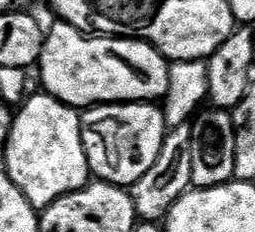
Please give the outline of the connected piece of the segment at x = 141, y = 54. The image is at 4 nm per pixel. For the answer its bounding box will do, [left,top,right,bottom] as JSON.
[40,22,170,110]

